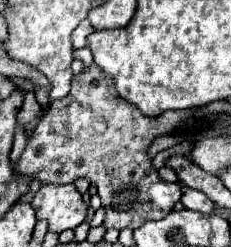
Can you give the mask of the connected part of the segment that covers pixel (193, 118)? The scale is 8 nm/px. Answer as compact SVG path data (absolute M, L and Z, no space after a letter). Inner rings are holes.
M92 64L72 78L72 90L66 98L50 104L38 128L28 138L28 146L16 162L16 170L24 176L42 180L44 184L66 184L76 178L88 178L106 208L104 226L136 230L148 220L168 216L182 196L178 182L162 182L152 168L152 162L146 156L150 142L162 134L188 132L196 126L200 130L210 118L212 114L202 108L162 112L154 118L144 116L134 104L122 100L114 80Z

